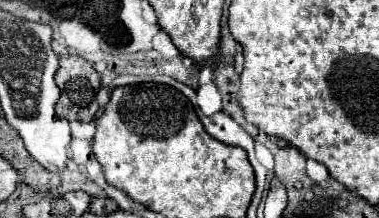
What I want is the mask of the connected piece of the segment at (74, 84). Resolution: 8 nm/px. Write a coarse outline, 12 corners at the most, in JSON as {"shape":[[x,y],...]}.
{"shape":[[60,56],[58,118],[96,120],[102,78],[82,56]]}

